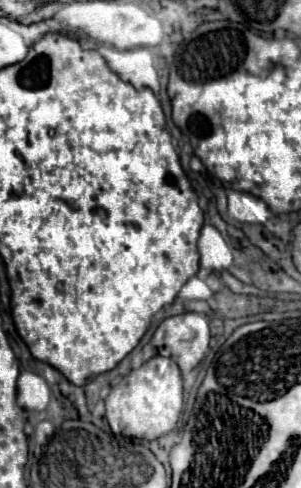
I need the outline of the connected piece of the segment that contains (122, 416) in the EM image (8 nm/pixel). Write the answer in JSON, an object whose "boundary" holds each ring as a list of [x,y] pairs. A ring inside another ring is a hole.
{"boundary":[[[157,355],[149,359],[111,389],[105,399],[105,409],[105,419],[115,435],[151,441],[169,433],[177,425],[177,419],[183,411],[183,383],[179,367],[169,357]]]}

